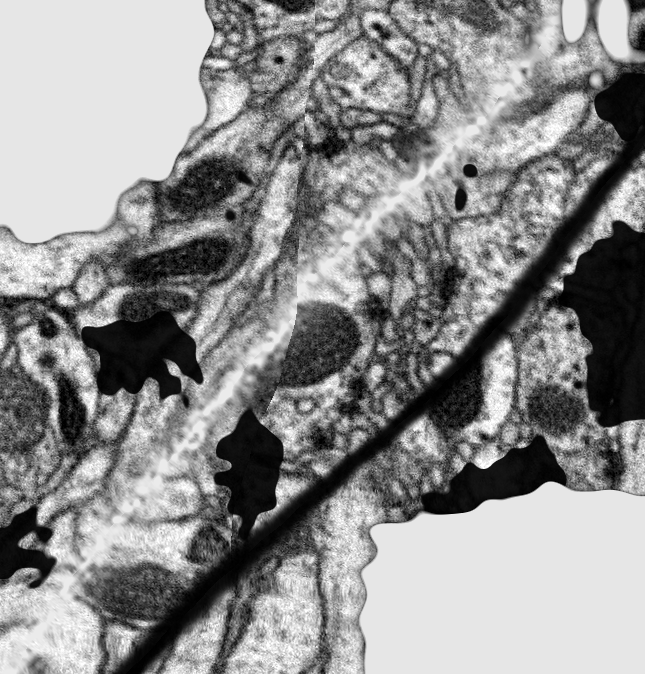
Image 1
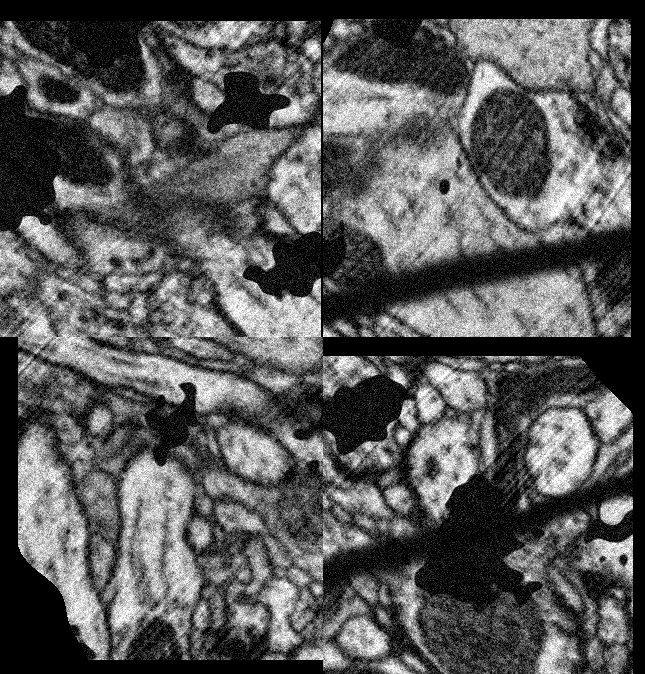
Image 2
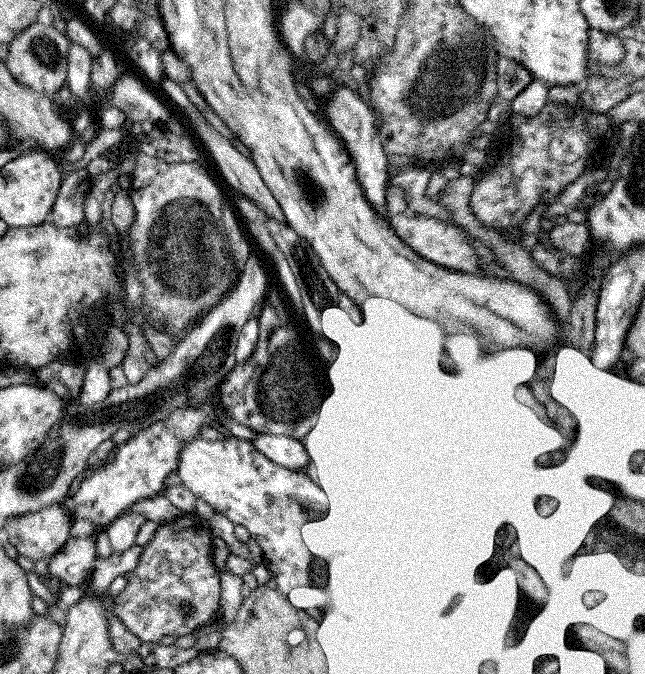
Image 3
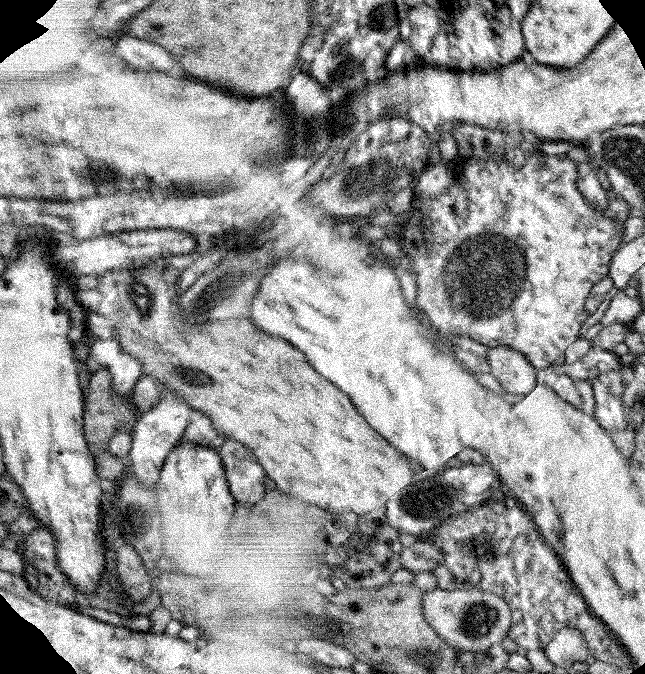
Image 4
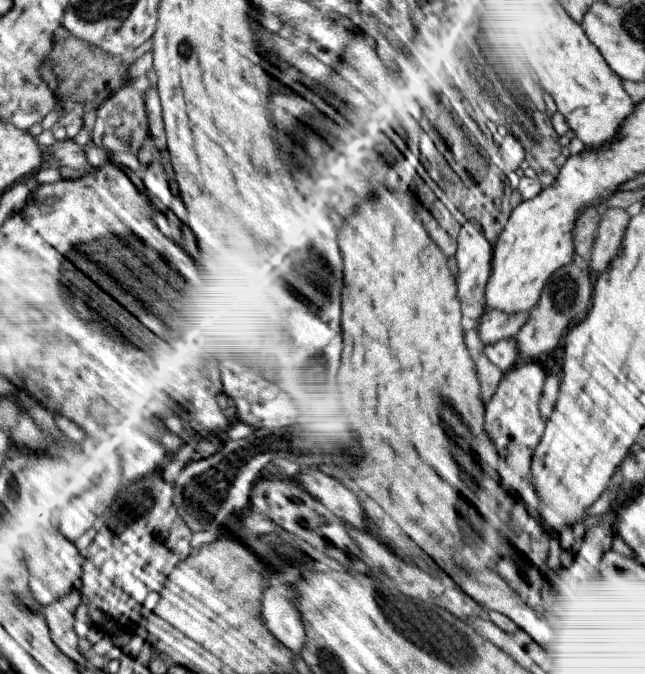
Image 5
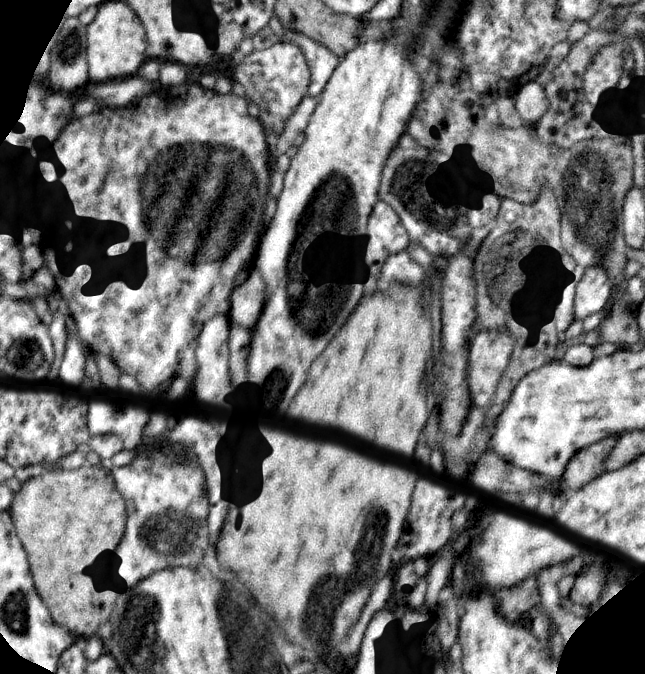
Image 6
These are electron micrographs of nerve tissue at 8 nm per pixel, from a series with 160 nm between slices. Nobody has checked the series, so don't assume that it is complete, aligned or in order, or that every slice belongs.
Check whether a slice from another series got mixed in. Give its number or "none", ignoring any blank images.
1

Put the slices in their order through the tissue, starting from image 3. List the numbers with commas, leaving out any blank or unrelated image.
3, 2, 6, 5, 4

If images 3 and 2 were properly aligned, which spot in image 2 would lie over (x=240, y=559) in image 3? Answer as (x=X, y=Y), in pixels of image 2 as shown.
(x=603, y=101)

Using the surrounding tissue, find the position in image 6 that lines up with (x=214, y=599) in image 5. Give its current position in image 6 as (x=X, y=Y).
(x=73, y=512)

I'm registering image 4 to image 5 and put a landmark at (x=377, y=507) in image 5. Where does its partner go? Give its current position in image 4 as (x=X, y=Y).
(x=178, y=249)

